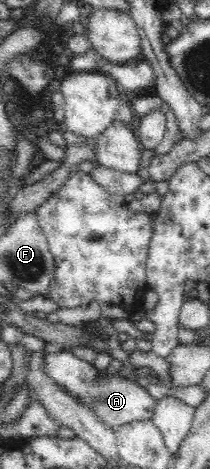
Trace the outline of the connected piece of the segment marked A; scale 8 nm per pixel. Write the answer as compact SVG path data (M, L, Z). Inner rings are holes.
M62 348L56 353L46 353L40 364L48 378L68 389L84 405L91 407L101 421L114 430L130 421L151 419L154 413L157 400L153 399L146 389L135 381L124 380L118 374L110 379L101 379L103 371L96 370L92 364L80 359L72 349Z

